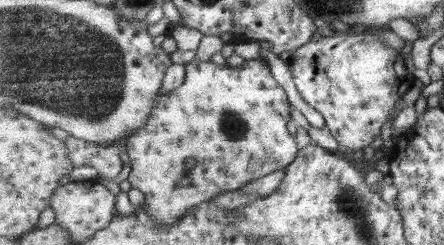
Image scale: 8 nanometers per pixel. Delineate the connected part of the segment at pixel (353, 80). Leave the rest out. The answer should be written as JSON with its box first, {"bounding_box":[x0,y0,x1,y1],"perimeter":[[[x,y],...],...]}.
{"bounding_box":[291,31,415,152],"perimeter":[[[349,31],[346,33],[339,33],[339,35],[334,34],[332,36],[325,36],[321,38],[321,40],[310,41],[306,43],[301,48],[295,50],[295,54],[293,57],[293,64],[291,65],[293,81],[295,81],[295,86],[299,89],[299,93],[303,97],[304,101],[312,105],[314,109],[317,109],[323,118],[325,119],[325,123],[327,123],[328,128],[332,132],[332,134],[337,138],[339,144],[344,146],[348,152],[352,152],[355,150],[363,150],[368,145],[371,145],[373,141],[375,141],[375,137],[381,135],[381,129],[383,129],[383,125],[389,122],[389,119],[393,119],[393,116],[398,113],[398,110],[402,104],[402,97],[405,97],[406,87],[408,84],[413,83],[415,80],[414,77],[409,72],[409,69],[405,68],[405,57],[401,57],[401,53],[397,49],[392,49],[391,47],[387,47],[387,45],[383,45],[383,39],[377,37],[375,34],[369,34],[366,31],[359,31],[357,33],[352,33],[351,35],[347,35],[350,33]]]}

